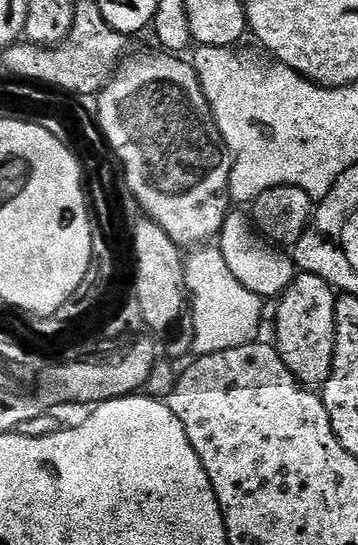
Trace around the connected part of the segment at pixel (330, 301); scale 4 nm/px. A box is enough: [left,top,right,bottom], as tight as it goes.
[274,272,336,386]

